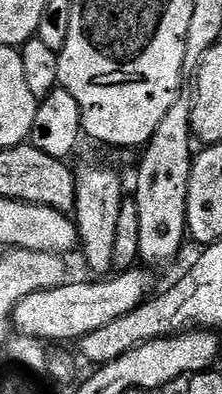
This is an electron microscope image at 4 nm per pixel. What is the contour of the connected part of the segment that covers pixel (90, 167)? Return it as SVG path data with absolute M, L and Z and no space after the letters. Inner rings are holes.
M83 161L74 166L75 207L73 220L79 228L81 254L95 275L107 275L113 269L113 242L117 239L117 219L125 200L123 181L99 161Z

